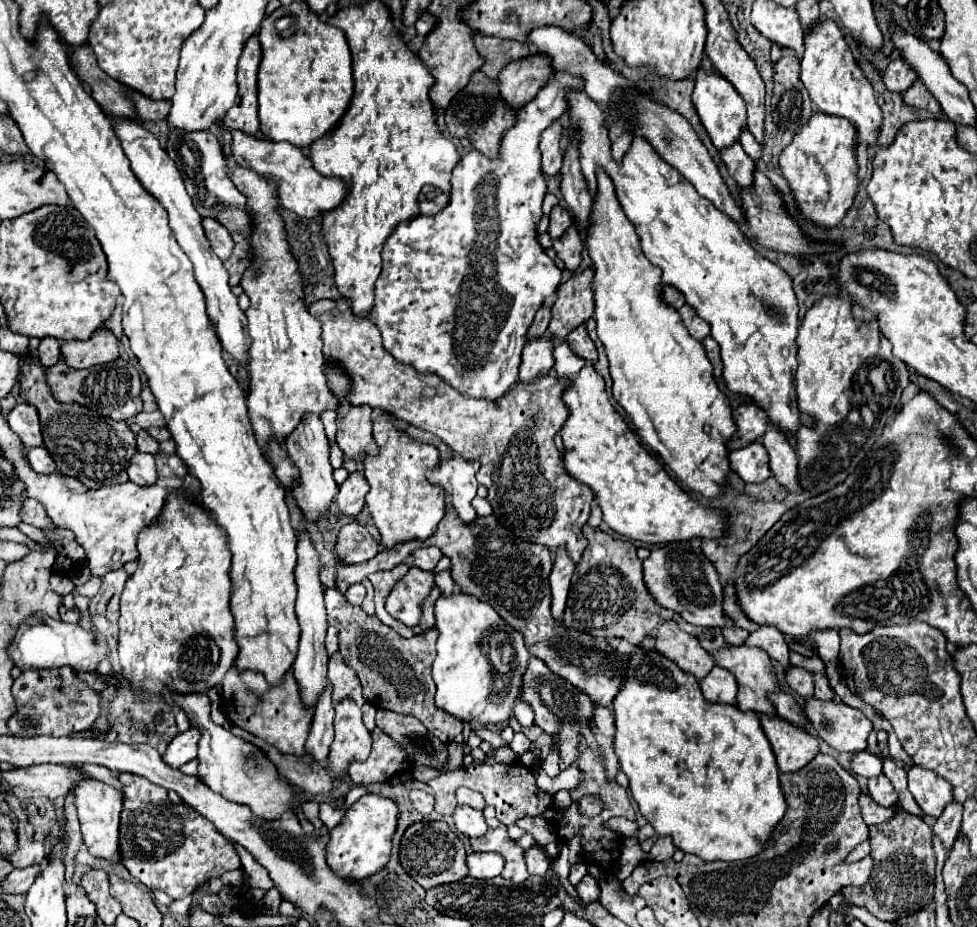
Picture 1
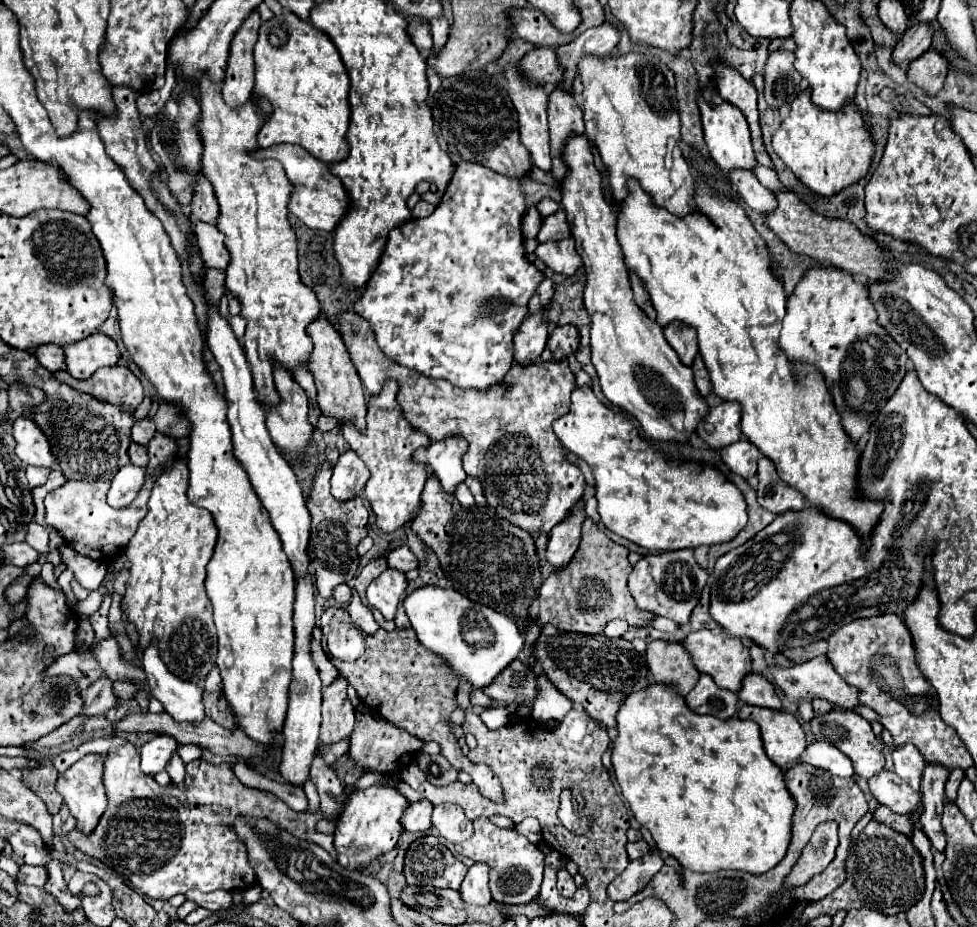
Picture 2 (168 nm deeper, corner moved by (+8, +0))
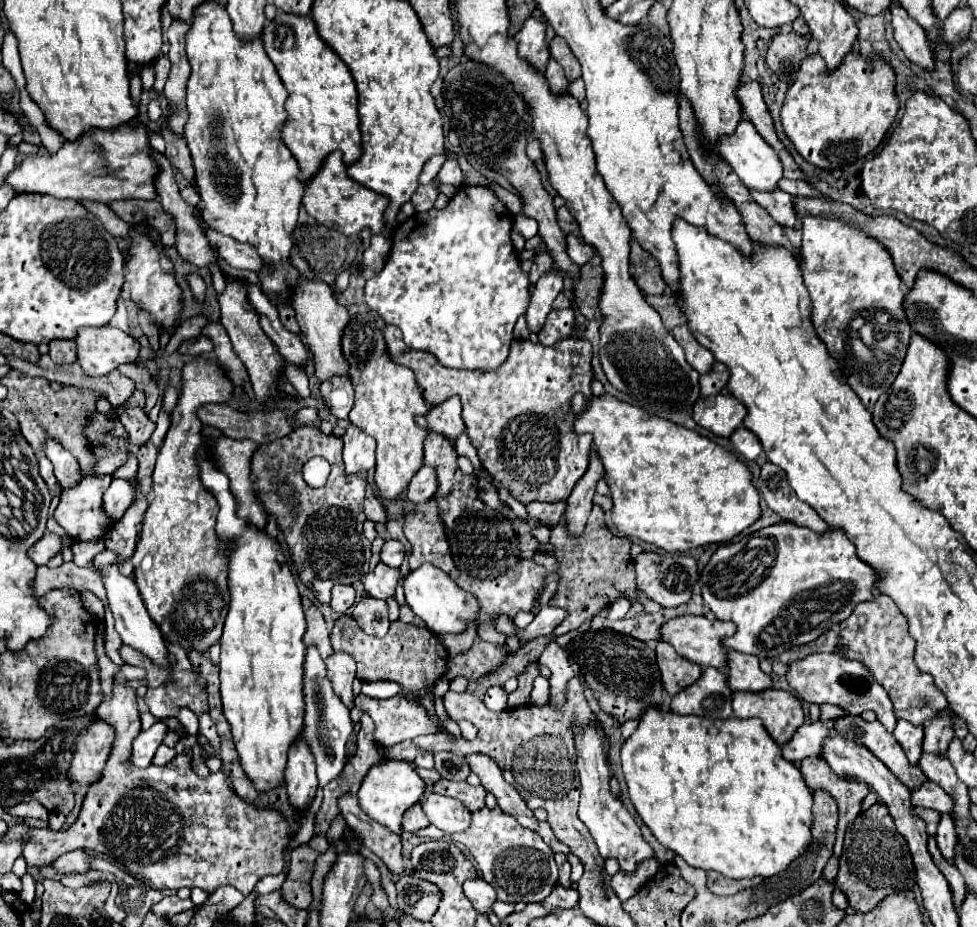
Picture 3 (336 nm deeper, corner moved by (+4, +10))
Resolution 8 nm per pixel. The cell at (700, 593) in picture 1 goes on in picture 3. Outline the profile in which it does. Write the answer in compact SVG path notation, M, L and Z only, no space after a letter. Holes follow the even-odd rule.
M640 553L634 559L636 565L636 583L638 589L650 597L652 601L660 603L662 607L678 607L690 601L692 585L698 581L698 565L696 559L688 553Z

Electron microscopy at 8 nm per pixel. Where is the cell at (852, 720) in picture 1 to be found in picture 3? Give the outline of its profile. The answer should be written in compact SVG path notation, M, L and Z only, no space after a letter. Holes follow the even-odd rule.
M844 715L840 719L834 719L832 729L838 735L872 751L908 789L920 787L926 781L926 775L918 767L912 767L908 763L902 747L898 747L898 743L892 739L892 733L888 733L882 723L868 723L860 715Z

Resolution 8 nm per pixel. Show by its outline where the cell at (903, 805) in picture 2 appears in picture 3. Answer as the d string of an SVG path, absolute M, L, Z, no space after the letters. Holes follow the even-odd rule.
M932 781L922 783L922 787L912 791L912 805L920 805L920 807L930 807L936 809L940 813L952 813L952 799L944 793L942 787L938 787Z

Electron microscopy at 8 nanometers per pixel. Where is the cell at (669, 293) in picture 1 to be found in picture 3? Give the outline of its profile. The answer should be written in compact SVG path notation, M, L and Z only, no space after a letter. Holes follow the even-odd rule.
M634 239L630 241L630 275L638 283L640 291L644 295L662 295L666 289L666 283L662 279L662 271L658 267L658 261L644 251Z

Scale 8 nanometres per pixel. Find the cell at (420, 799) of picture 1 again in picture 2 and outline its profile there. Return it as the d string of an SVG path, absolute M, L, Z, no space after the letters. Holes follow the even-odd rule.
M422 799L422 801L410 803L410 807L400 817L400 825L404 827L404 831L410 831L410 833L426 833L432 825L430 813L432 813L430 801Z

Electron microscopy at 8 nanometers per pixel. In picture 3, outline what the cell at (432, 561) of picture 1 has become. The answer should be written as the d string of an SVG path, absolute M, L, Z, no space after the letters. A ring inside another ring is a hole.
M386 541L384 547L382 547L382 563L386 563L388 567L400 567L402 561L404 561L404 545L400 541Z

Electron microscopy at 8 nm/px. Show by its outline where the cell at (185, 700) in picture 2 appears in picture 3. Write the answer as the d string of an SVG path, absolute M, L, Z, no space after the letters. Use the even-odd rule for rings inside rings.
M106 565L106 567L100 569L100 573L102 573L102 579L104 579L104 587L106 587L106 597L108 597L108 603L110 603L110 611L112 611L114 621L116 621L116 631L122 637L122 641L126 645L138 649L140 653L144 653L160 669L172 671L170 669L170 659L168 659L170 653L166 649L166 641L164 641L162 633L158 631L158 625L150 619L150 615L146 611L146 605L140 599L140 593L138 593L138 587L136 587L134 579L120 575L120 571L118 571L116 565Z

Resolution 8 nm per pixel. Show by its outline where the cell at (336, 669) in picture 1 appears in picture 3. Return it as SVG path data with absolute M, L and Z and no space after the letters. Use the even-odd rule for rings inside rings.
M302 599L302 607L304 607L304 615L306 615L304 643L306 643L306 647L310 647L310 645L318 647L318 653L322 655L322 659L328 659L330 653L334 653L334 651L330 645L330 633L328 633L324 617L310 599Z

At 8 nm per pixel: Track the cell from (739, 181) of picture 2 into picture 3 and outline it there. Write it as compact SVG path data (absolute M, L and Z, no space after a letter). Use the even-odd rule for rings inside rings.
M774 189L774 191L750 191L750 195L756 199L758 205L762 205L776 223L784 225L784 227L796 227L798 225L798 217L794 213L794 205L792 205L792 195L788 195L782 189Z

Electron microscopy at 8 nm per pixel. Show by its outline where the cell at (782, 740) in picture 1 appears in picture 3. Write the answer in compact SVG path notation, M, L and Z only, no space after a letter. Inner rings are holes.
M766 689L760 693L734 693L734 717L758 717L766 731L778 745L786 745L794 731L804 723L802 703L796 695L780 689Z

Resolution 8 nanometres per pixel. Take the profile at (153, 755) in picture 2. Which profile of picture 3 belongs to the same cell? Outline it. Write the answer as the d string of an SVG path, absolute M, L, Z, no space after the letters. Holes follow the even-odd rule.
M156 721L150 729L142 731L132 745L132 763L136 767L148 767L164 737L166 737L166 723L162 721Z

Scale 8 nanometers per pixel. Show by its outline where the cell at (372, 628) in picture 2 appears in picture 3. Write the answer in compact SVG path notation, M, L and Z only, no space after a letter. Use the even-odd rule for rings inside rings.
M366 597L366 599L360 599L358 603L354 603L352 609L350 609L350 613L356 617L358 625L360 625L368 635L374 635L374 637L386 635L388 625L390 625L386 601Z

